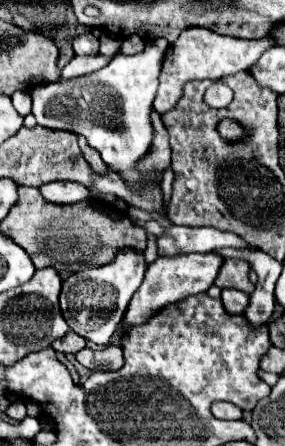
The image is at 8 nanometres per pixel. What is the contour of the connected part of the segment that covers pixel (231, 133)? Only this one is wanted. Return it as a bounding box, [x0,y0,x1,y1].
[218,120,242,140]

